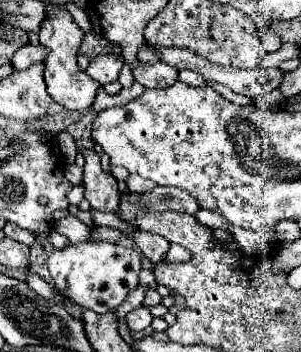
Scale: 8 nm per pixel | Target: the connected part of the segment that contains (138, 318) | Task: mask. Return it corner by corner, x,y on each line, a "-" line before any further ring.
139,306
139,308
135,308
133,312
127,314
127,326
133,332
145,330
151,324
151,320
153,320
153,316
151,316
149,308
143,308
143,306

